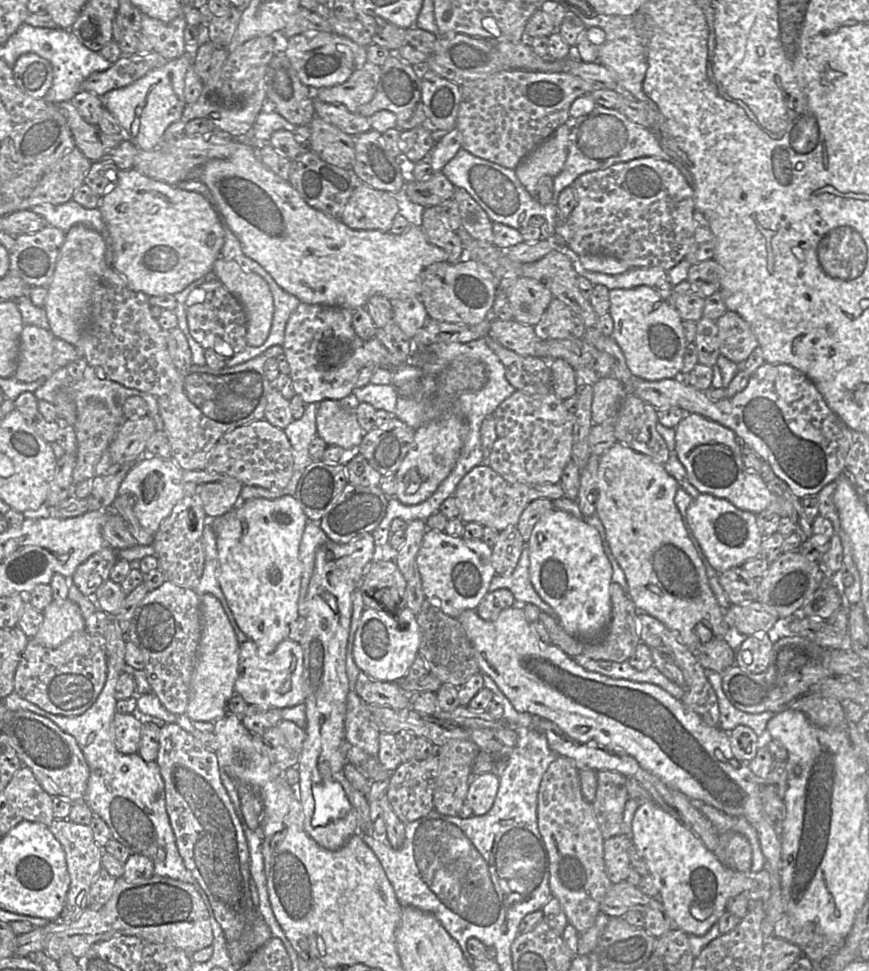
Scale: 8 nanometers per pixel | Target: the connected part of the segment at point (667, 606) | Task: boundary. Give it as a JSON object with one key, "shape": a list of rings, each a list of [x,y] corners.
{"shape":[[[615,442],[599,459],[598,499],[596,514],[604,526],[611,552],[623,569],[629,587],[629,597],[639,612],[647,613],[661,621],[678,638],[695,651],[702,643],[695,628],[704,623],[713,638],[725,638],[736,650],[738,636],[724,619],[725,610],[720,607],[710,587],[706,568],[686,531],[674,498],[678,482],[667,473],[664,466],[651,457]]]}

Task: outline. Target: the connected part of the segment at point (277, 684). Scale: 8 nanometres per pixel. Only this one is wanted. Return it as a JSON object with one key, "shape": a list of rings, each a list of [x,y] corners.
{"shape":[[[286,638],[270,655],[261,657],[257,645],[252,640],[240,643],[235,693],[241,695],[248,705],[267,710],[290,708],[304,703],[302,675],[303,649],[301,644]]]}

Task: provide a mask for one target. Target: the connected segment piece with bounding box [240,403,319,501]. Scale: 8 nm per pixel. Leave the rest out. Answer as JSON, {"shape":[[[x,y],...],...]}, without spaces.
{"shape":[[[319,403],[306,405],[301,419],[293,420],[285,429],[293,452],[293,475],[283,489],[267,490],[258,486],[243,486],[240,500],[247,501],[255,498],[277,499],[283,496],[294,496],[298,482],[306,468],[311,462],[309,457],[309,446],[318,435],[316,426],[316,413]]]}

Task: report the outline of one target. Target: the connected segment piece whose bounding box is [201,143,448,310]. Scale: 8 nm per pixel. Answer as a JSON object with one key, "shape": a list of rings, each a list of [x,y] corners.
{"shape":[[[251,143],[238,144],[238,148],[225,159],[207,161],[203,165],[201,180],[213,193],[215,209],[239,239],[245,255],[262,265],[282,289],[295,295],[301,302],[353,310],[365,307],[373,295],[382,295],[390,301],[419,298],[424,268],[448,259],[445,250],[427,240],[421,226],[412,226],[402,234],[356,230],[349,228],[340,218],[308,205],[289,181],[262,163],[259,151]]]}

